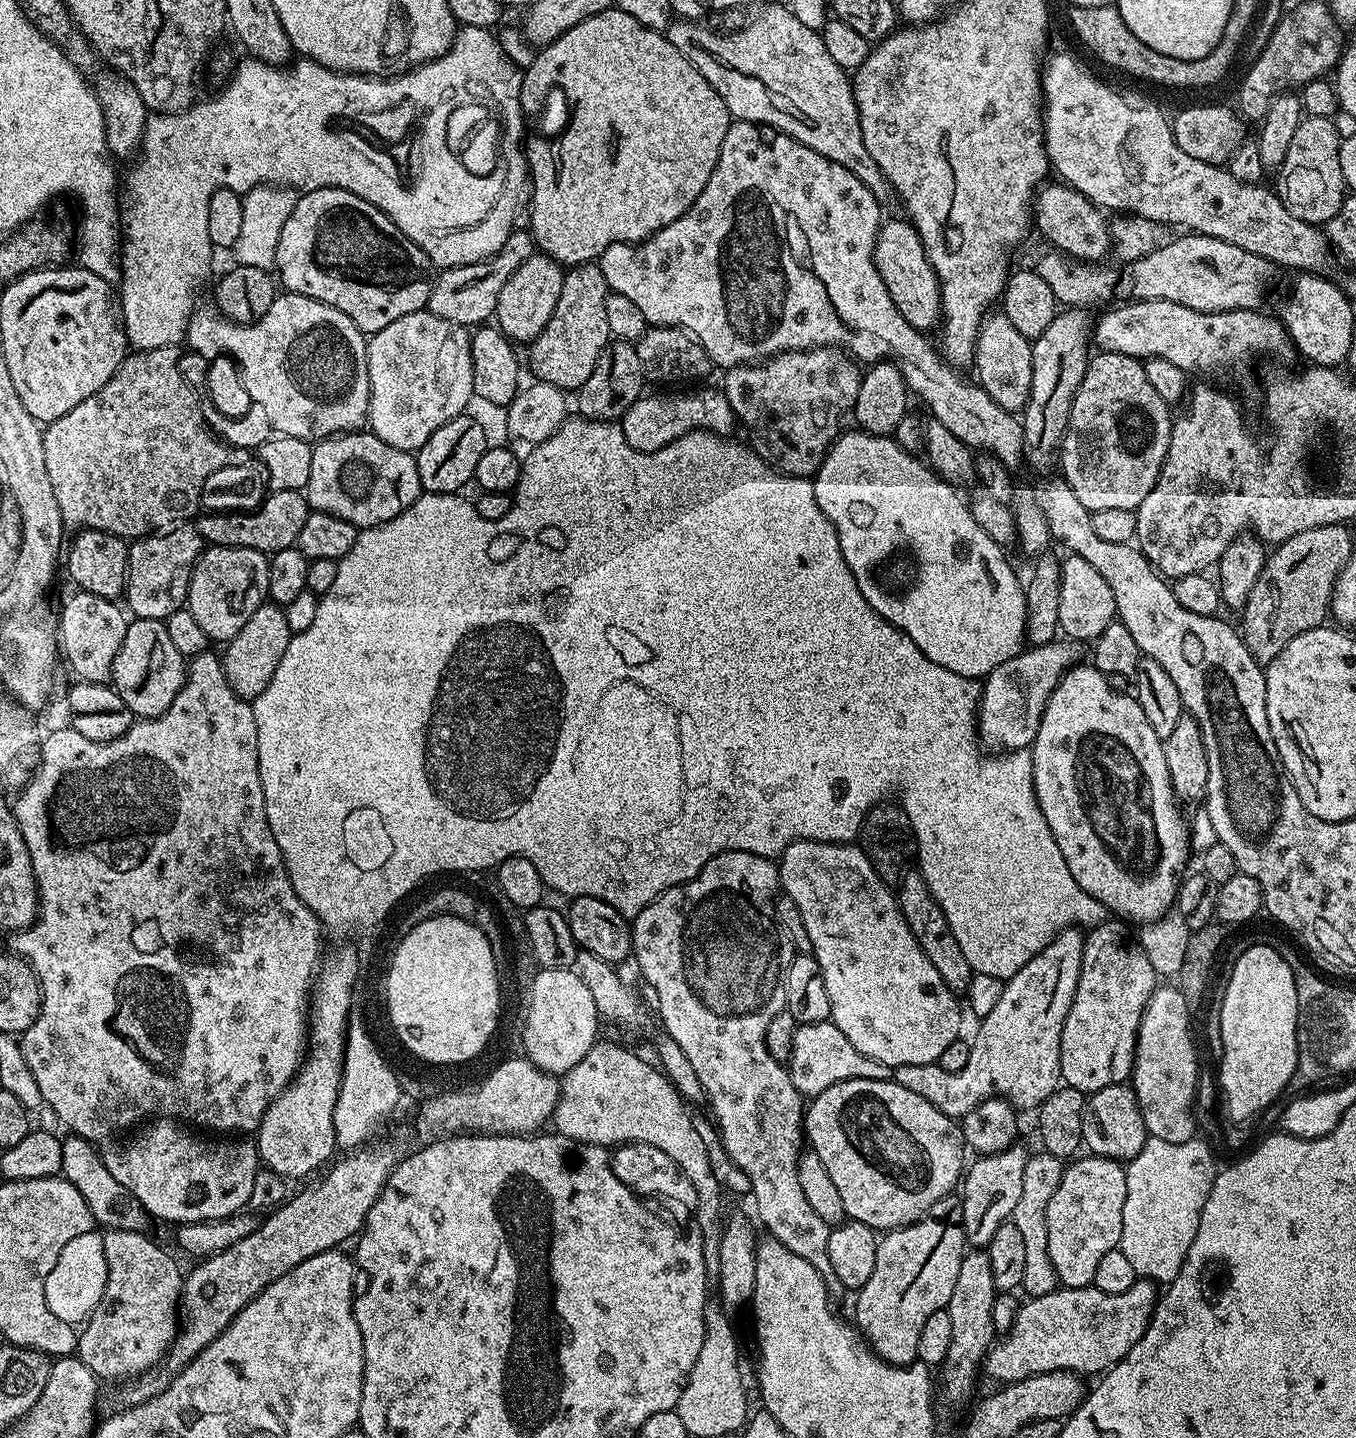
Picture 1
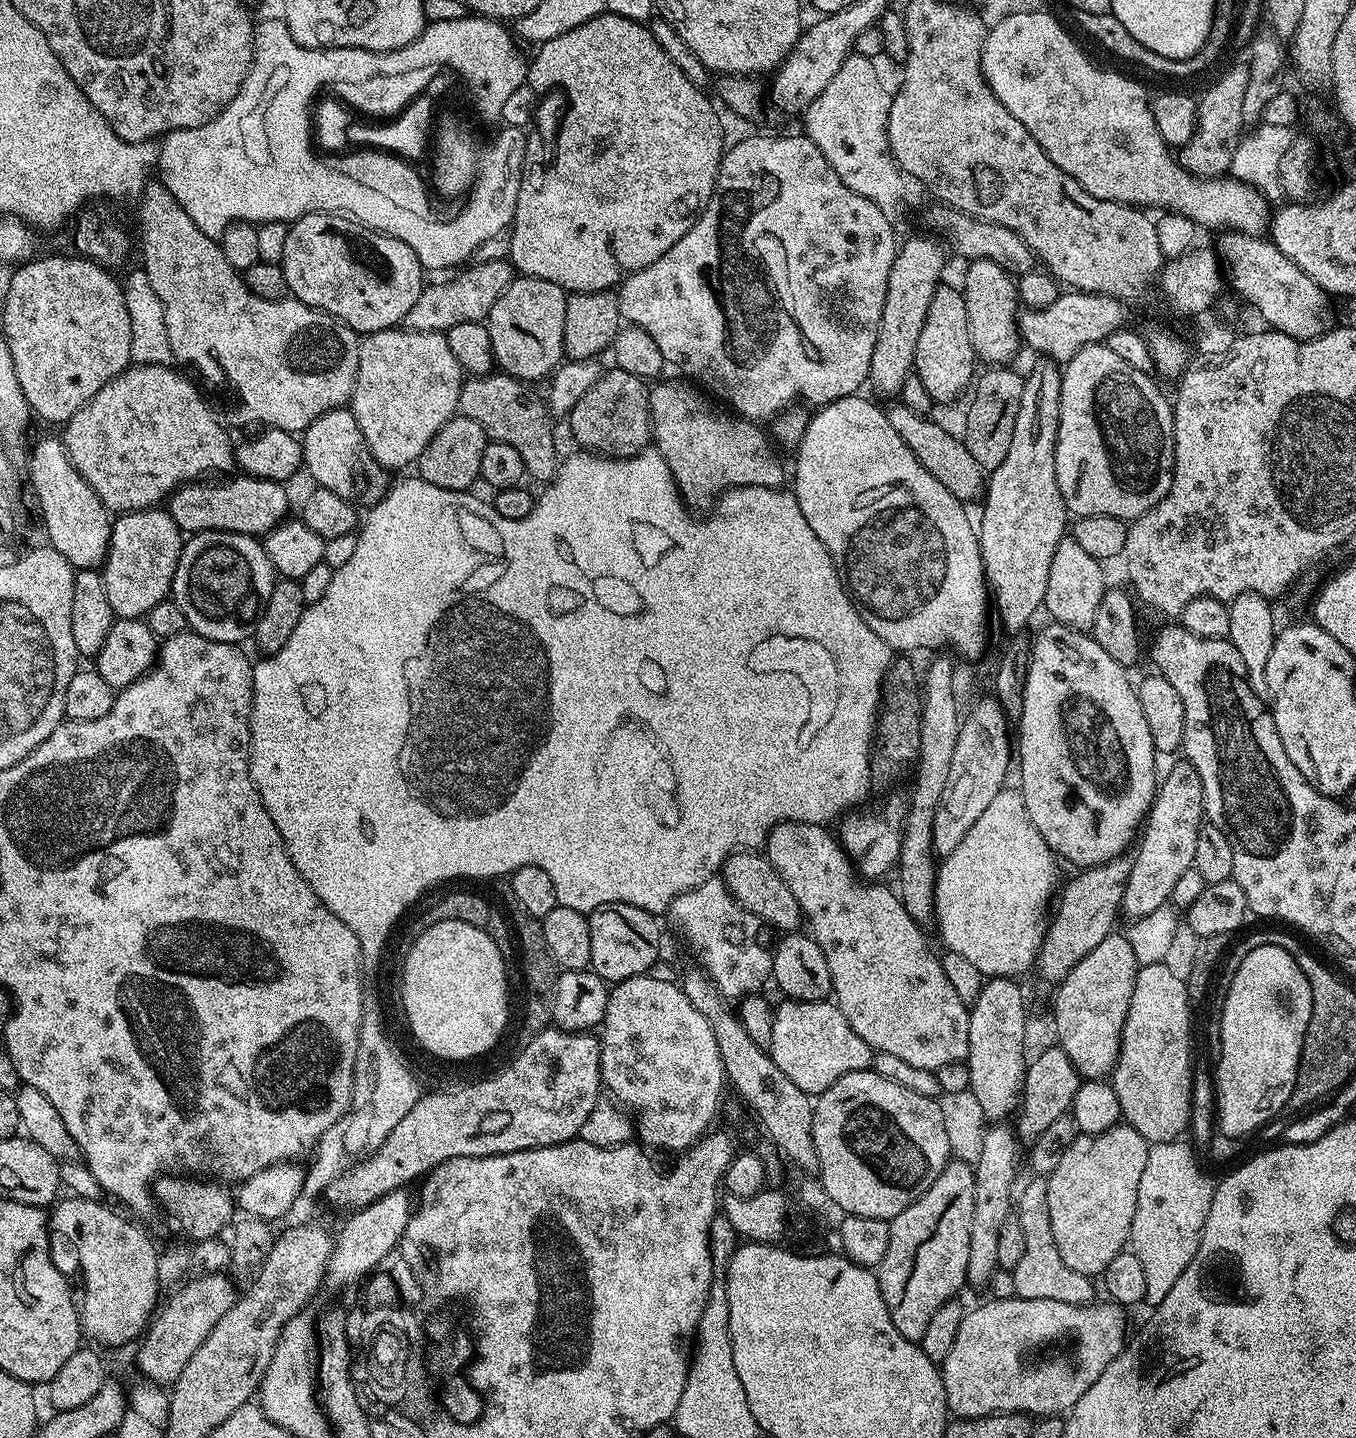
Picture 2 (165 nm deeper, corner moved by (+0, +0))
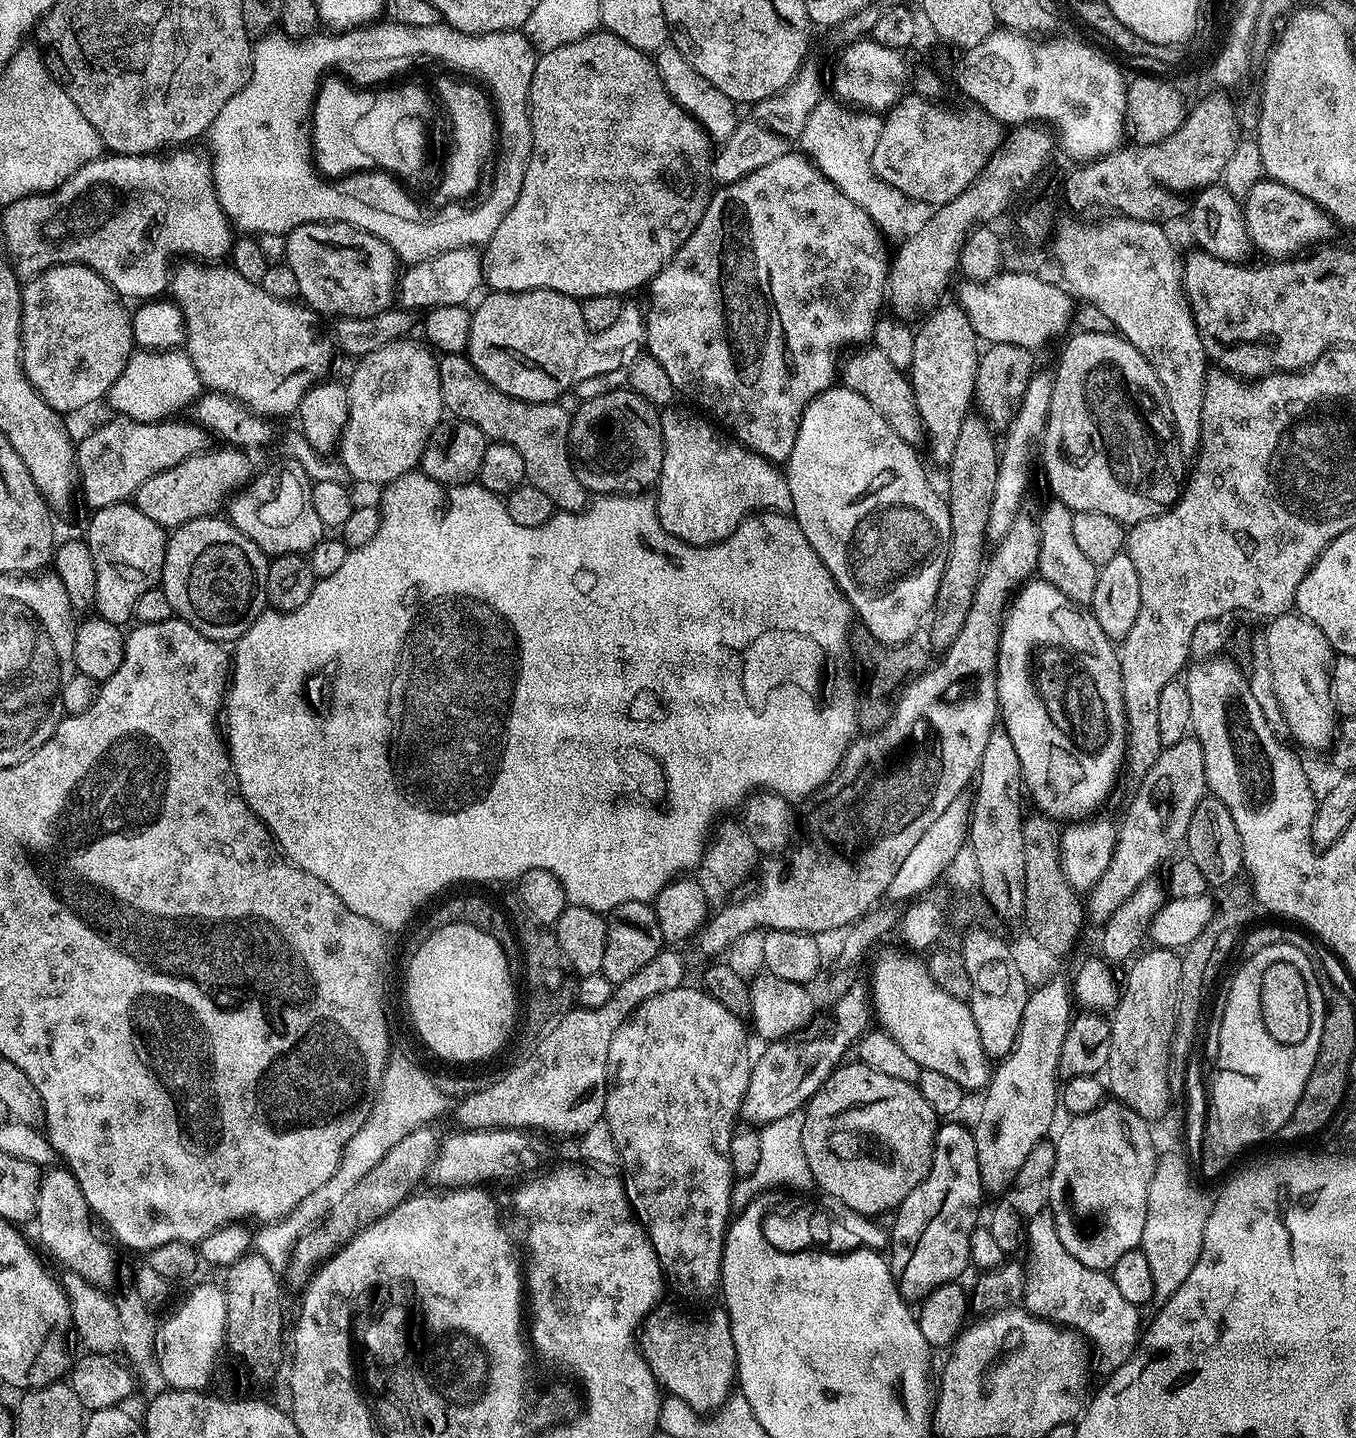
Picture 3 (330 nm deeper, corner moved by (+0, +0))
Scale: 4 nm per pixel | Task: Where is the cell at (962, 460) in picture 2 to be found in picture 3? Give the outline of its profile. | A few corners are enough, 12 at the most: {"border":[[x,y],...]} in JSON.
{"border":[[868,346],[843,363],[843,387],[862,394],[890,430],[925,443],[911,379]]}

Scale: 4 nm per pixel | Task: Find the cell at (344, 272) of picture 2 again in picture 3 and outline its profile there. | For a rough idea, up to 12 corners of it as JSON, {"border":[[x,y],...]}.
{"border":[[349,224],[298,226],[284,260],[324,318],[398,296],[390,246]]}

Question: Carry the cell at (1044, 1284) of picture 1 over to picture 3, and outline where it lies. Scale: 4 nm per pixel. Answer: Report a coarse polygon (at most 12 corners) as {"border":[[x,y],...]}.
{"border":[[1052,1209],[1026,1220],[1022,1304],[1090,1341],[1105,1370],[1142,1332],[1107,1271],[1082,1266]]}

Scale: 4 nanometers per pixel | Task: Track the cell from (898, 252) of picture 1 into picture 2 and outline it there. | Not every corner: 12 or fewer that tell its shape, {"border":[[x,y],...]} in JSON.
{"border":[[941,286],[915,375],[937,405],[969,391],[978,361],[959,287]]}

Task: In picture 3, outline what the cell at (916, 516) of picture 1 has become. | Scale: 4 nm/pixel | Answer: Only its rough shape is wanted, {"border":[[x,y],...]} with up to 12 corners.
{"border":[[806,406],[790,513],[866,631],[906,644],[950,554],[913,445]]}

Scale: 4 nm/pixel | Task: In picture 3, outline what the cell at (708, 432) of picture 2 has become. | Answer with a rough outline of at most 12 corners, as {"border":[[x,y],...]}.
{"border":[[660,412],[656,513],[717,544],[791,513],[788,477],[703,415]]}

